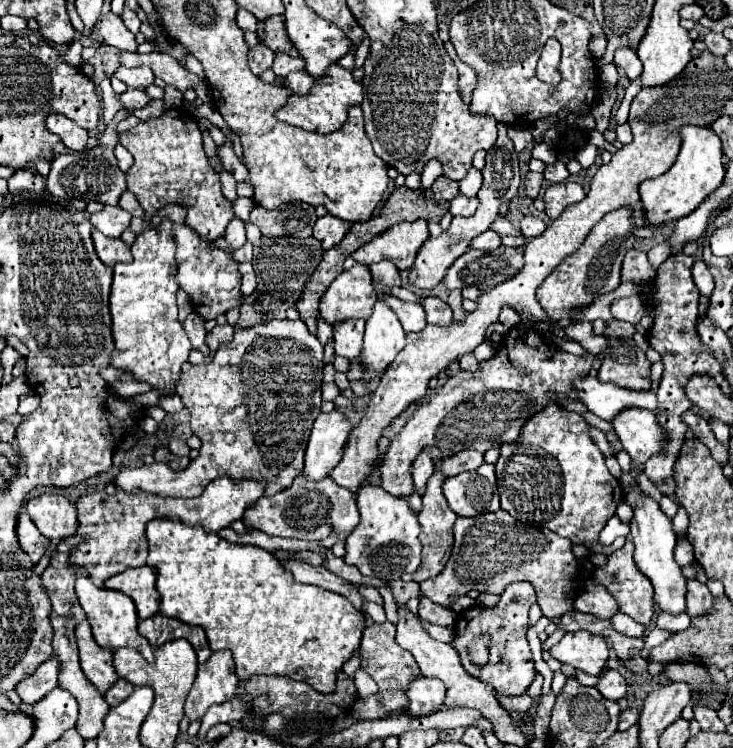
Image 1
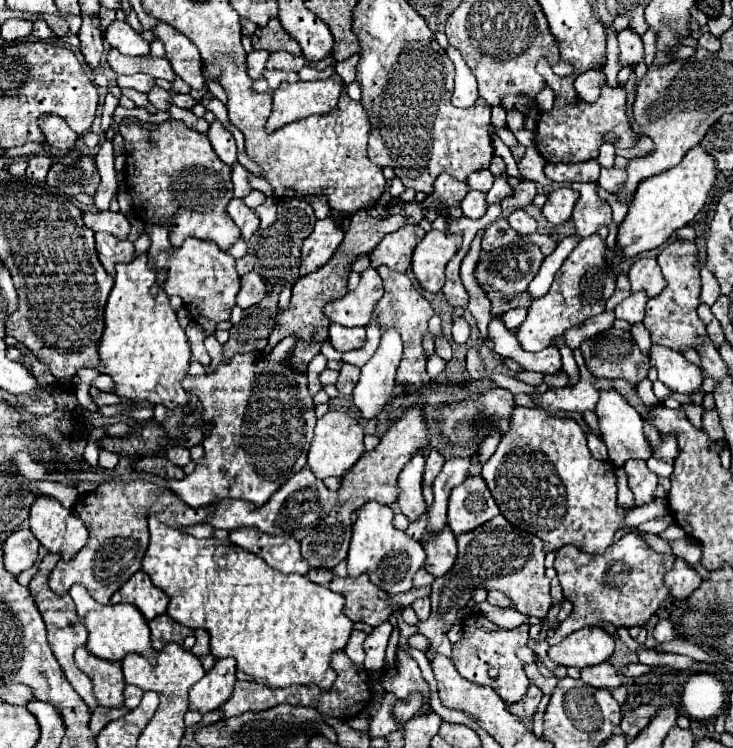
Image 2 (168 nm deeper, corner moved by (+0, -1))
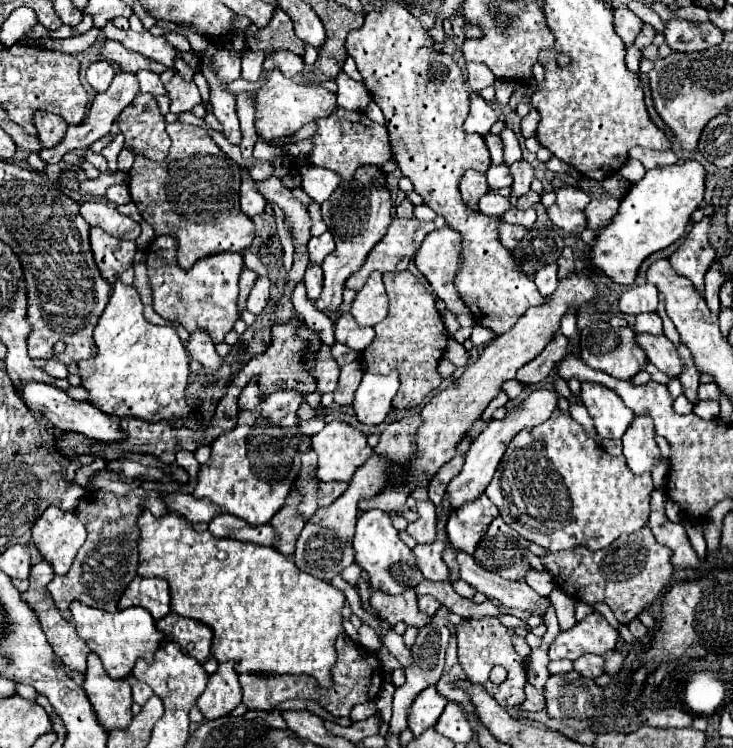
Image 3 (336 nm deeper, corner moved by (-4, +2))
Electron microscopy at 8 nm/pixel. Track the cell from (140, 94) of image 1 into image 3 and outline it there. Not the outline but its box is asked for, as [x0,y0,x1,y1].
[165,76,201,114]

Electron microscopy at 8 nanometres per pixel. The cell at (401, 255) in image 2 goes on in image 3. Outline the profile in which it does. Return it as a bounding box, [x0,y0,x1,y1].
[345,218,433,290]

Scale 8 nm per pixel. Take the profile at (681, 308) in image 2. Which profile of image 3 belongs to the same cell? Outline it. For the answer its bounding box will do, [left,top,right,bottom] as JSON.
[669,218,715,296]

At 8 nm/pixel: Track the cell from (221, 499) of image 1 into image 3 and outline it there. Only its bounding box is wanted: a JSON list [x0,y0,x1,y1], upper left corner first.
[47,488,169,620]

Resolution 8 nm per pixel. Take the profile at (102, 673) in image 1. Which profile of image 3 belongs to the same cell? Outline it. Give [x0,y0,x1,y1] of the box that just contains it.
[83,654,133,730]

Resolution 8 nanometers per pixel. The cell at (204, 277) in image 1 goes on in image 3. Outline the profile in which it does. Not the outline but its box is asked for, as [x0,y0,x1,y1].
[147,236,243,344]

